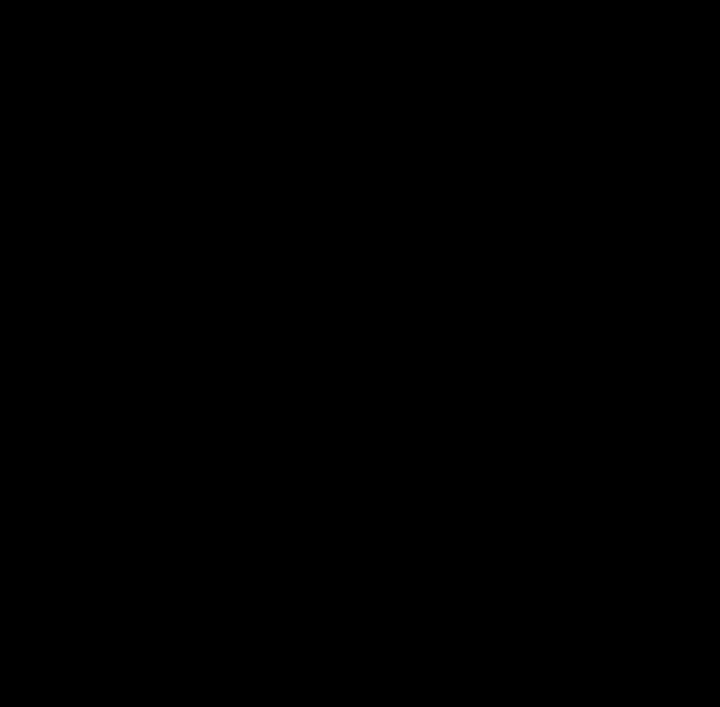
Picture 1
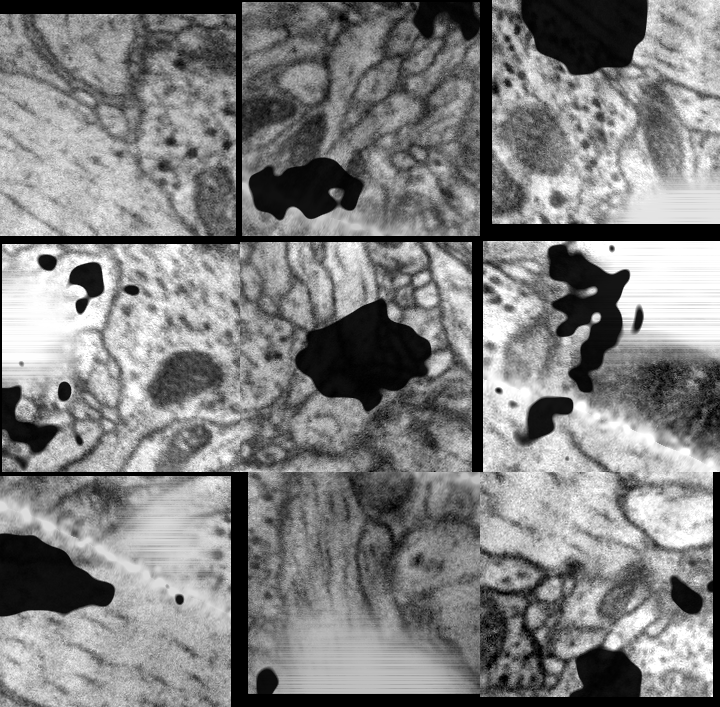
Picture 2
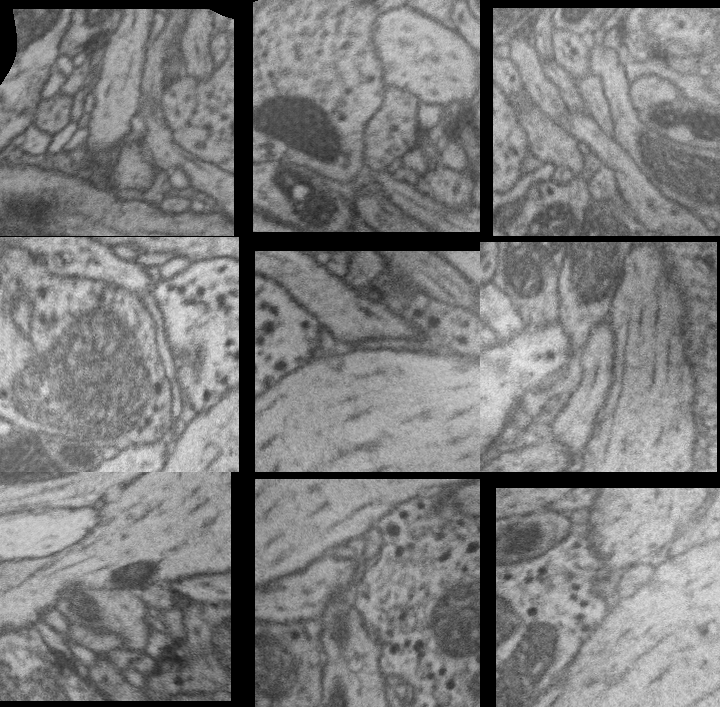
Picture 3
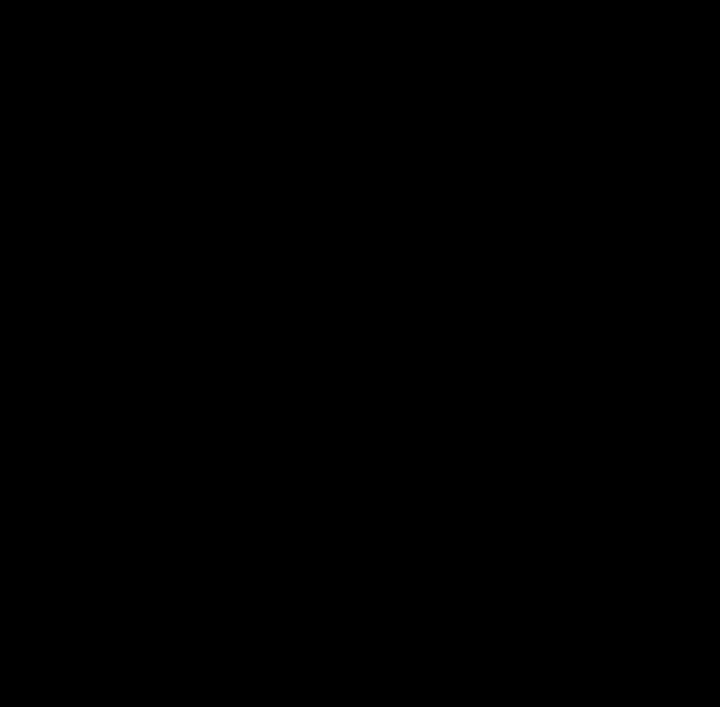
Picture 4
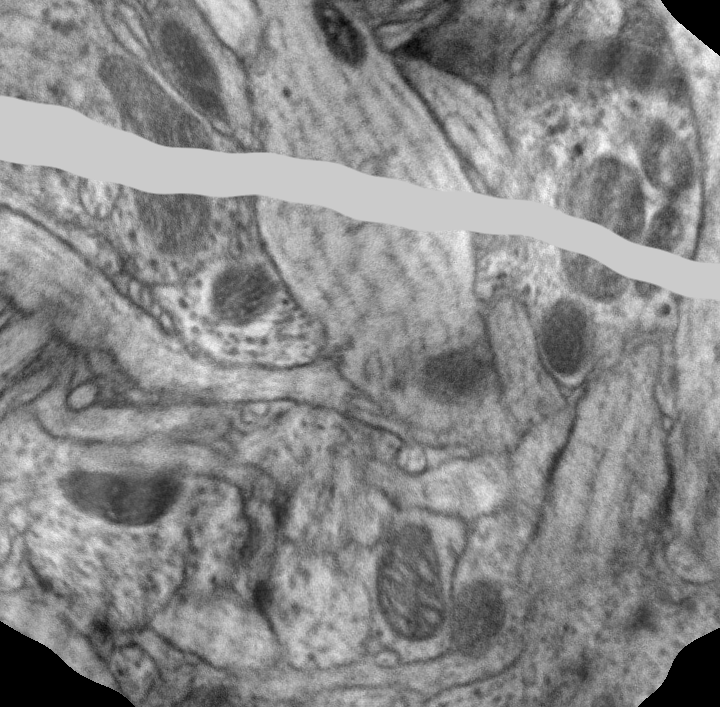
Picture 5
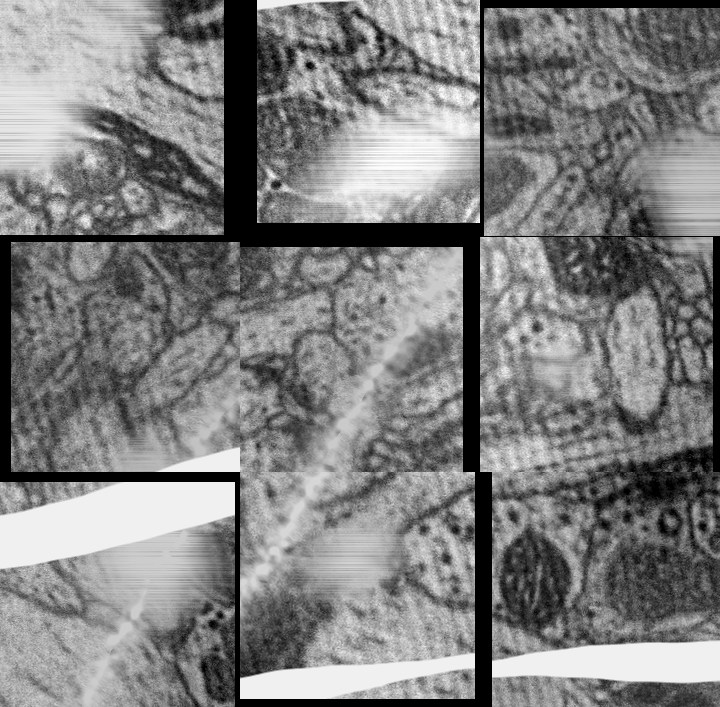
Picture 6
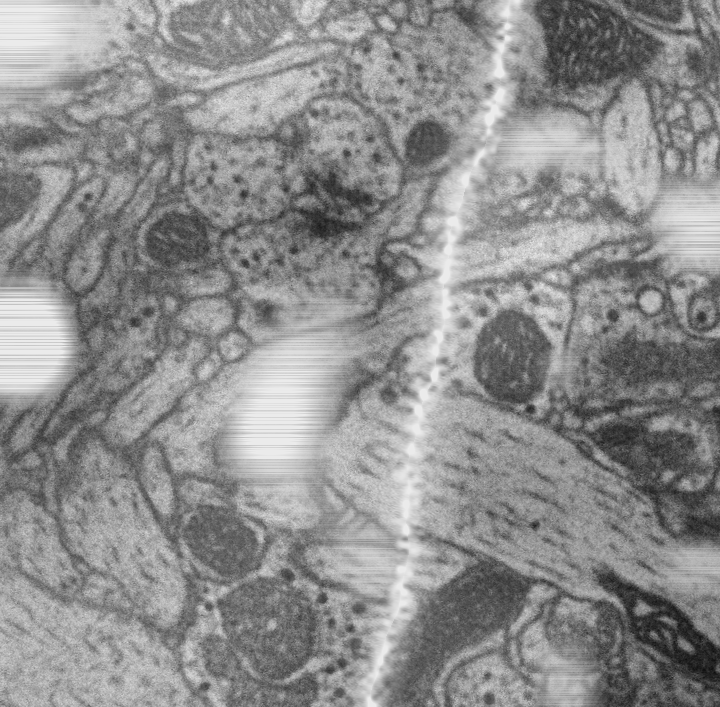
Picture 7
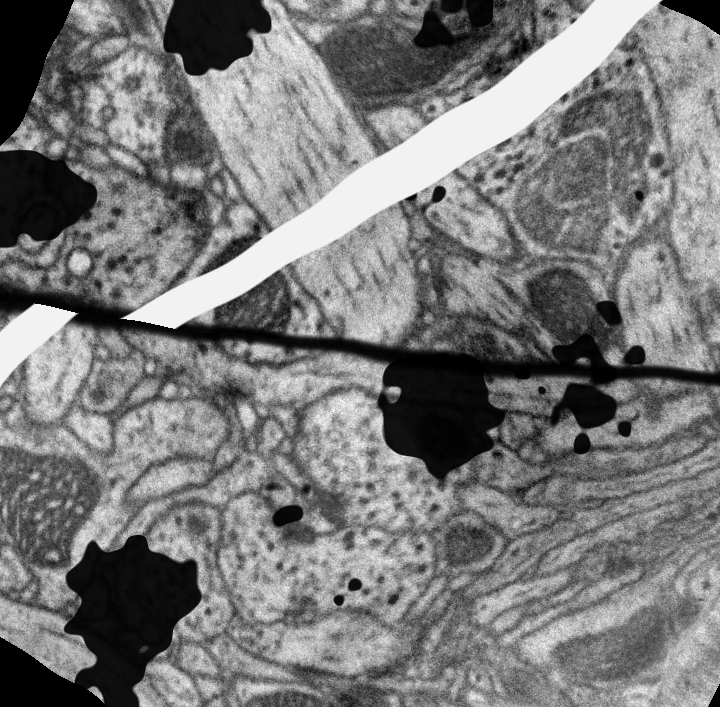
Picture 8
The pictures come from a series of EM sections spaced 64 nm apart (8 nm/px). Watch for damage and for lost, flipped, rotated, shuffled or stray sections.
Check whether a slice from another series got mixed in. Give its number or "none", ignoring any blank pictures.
none

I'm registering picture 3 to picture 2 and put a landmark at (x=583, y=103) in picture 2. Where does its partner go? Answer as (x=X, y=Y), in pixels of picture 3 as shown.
(x=412, y=584)

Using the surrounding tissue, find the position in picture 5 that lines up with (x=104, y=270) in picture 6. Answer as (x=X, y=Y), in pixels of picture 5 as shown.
(x=496, y=631)

